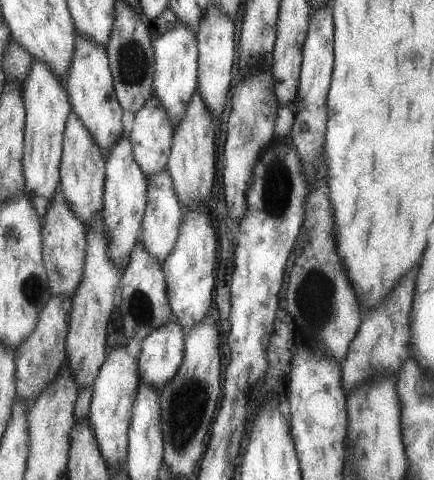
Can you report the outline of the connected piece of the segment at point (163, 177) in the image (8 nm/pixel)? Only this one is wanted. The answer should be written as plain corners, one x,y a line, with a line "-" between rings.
167,168
150,175
147,183
147,206
138,232
138,241
141,241
147,247
147,250
160,263
163,263
168,254
172,252
172,248
174,248
178,239
183,208
180,205
172,176

